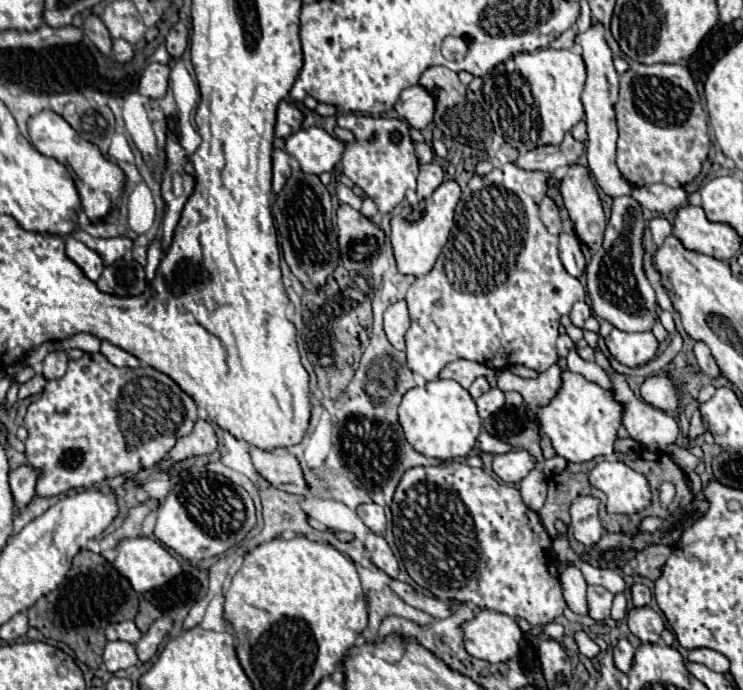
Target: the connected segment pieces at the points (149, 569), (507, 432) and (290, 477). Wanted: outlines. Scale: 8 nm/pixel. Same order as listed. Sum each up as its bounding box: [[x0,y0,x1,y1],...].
[[109,537,181,593],[485,407,543,463],[251,449,307,495]]

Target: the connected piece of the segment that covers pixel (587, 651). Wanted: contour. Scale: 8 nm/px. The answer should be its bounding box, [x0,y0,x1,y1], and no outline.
[575,631,599,659]

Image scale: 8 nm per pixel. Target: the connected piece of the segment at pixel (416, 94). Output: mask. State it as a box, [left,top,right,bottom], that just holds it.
[395,85,433,129]

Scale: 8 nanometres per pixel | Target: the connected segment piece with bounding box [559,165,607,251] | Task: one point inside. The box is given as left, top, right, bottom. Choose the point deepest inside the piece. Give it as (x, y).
(581, 199)

